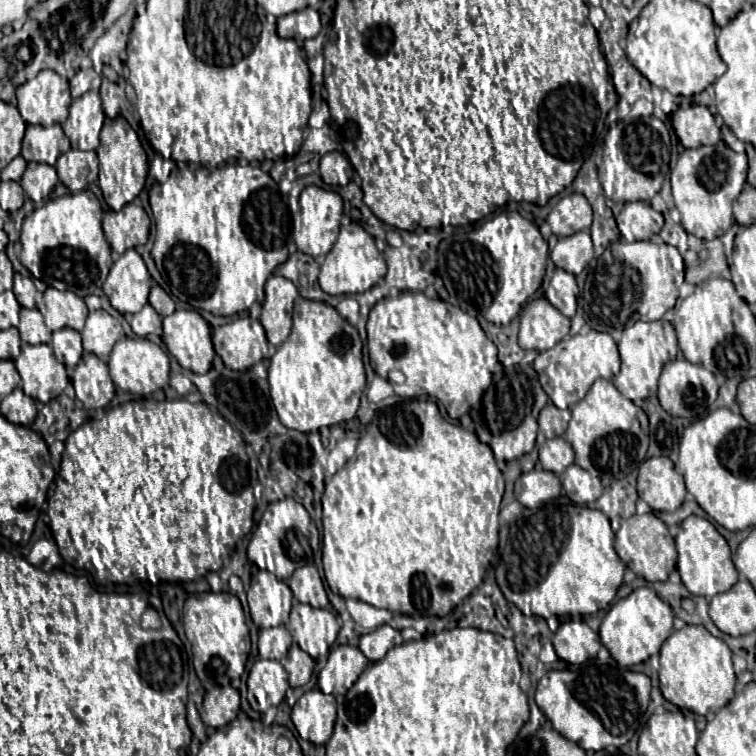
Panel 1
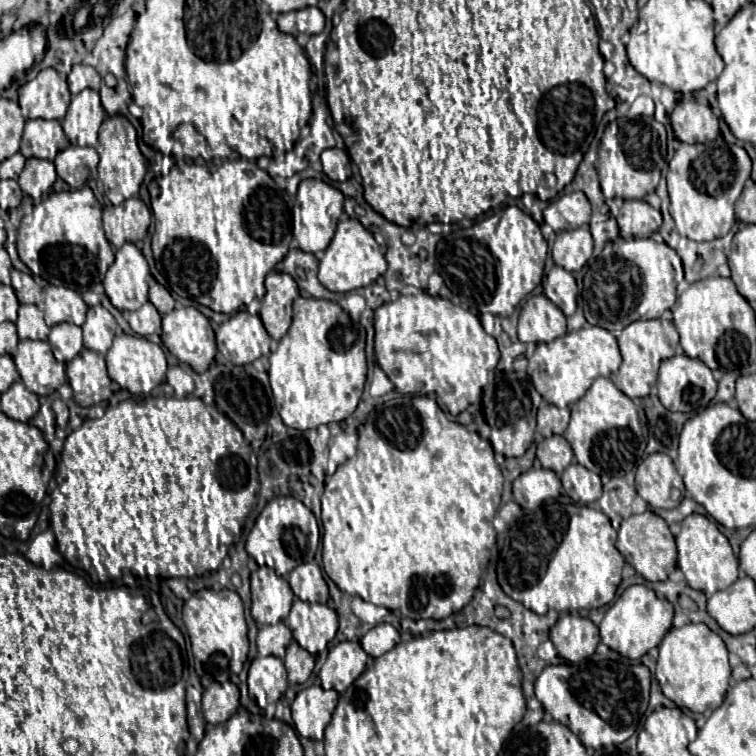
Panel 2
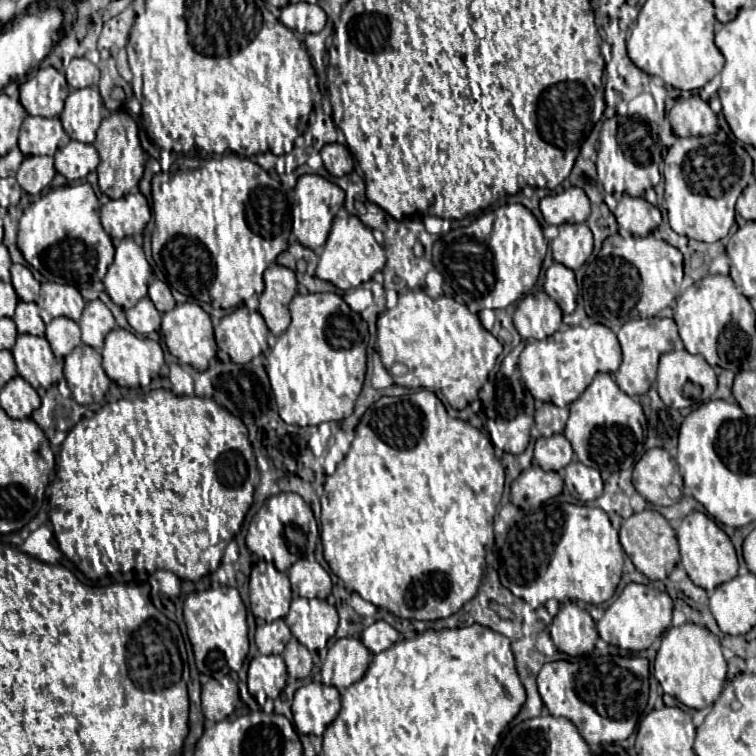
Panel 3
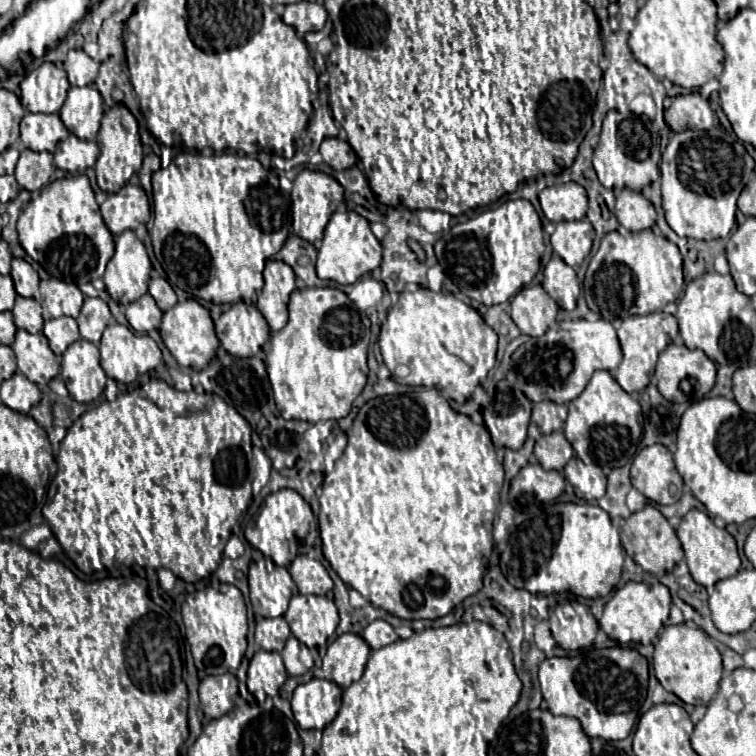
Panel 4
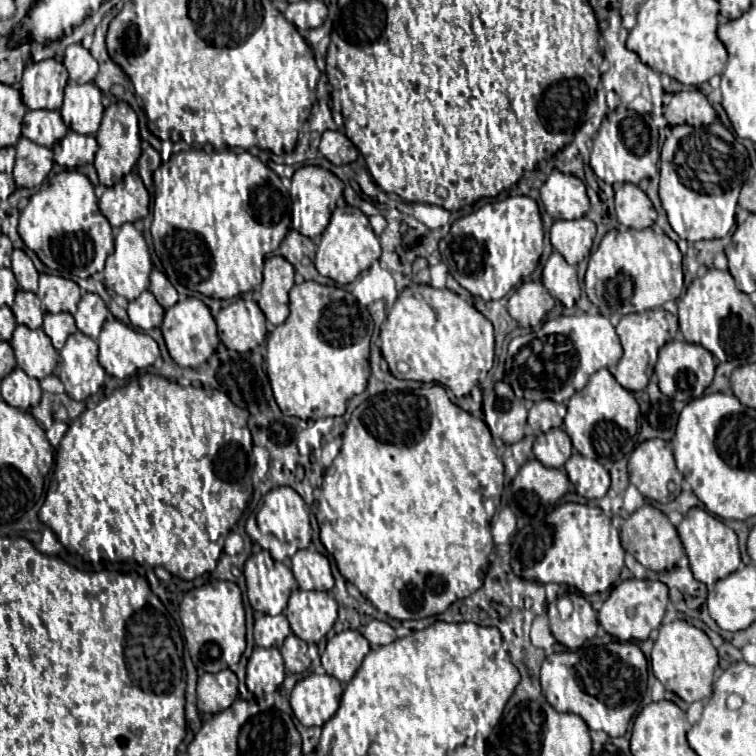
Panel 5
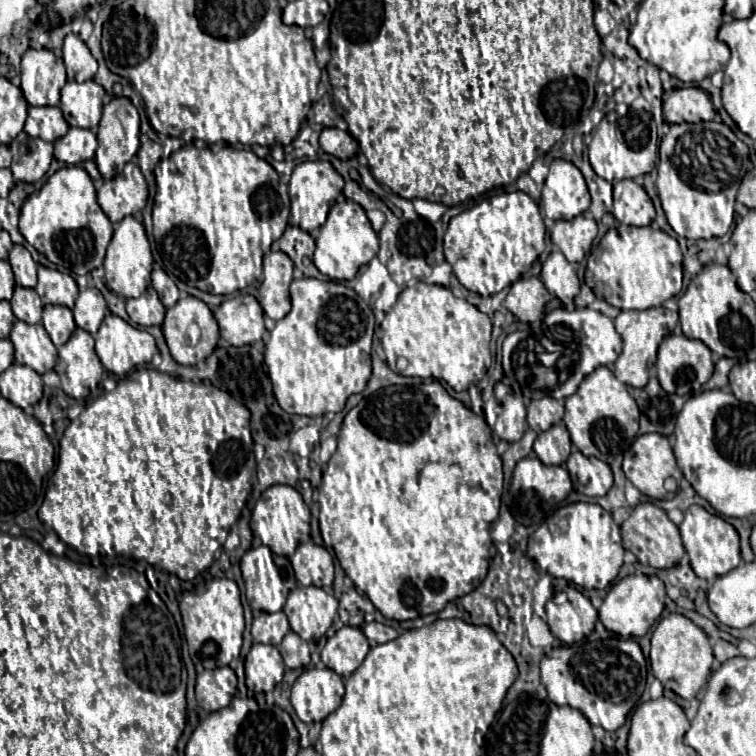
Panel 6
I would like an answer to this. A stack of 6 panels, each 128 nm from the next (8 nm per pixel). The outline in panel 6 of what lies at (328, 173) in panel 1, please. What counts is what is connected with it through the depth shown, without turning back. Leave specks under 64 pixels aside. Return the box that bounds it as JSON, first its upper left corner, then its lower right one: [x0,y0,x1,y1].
[320,128,358,160]

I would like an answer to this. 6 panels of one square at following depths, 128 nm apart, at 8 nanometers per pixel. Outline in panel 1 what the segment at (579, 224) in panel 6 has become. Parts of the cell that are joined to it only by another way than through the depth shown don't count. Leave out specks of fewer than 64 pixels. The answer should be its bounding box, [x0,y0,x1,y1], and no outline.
[550,232,594,274]

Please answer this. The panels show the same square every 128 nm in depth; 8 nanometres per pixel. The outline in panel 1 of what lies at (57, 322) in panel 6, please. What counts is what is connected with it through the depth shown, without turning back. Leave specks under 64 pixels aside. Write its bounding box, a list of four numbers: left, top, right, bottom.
[52,328,82,368]

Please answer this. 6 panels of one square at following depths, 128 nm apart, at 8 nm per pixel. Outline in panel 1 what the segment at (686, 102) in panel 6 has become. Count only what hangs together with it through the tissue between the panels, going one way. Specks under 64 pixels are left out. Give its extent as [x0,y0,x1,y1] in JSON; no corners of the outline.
[672,104,720,148]

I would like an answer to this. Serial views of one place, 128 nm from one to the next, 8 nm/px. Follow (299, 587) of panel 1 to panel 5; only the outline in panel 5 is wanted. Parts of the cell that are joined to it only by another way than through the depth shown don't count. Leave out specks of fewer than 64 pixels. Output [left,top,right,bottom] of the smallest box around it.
[292,550,334,590]

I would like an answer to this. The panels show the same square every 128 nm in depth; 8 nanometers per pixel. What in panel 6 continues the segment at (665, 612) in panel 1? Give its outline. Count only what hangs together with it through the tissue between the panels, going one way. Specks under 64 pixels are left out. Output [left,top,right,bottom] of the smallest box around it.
[598,576,666,638]

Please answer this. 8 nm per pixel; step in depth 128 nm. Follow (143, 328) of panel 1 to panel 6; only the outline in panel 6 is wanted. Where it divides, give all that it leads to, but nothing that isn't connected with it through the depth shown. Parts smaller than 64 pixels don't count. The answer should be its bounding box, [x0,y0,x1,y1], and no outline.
[126,286,166,326]

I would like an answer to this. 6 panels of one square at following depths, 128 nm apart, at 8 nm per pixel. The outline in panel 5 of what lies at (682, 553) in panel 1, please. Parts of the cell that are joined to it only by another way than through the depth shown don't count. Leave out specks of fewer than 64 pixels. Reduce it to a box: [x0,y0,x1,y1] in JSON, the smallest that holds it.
[676,508,740,586]

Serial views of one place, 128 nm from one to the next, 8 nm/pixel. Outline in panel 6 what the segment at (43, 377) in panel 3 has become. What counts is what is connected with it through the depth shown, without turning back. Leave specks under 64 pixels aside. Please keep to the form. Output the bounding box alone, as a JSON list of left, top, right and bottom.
[10,320,58,374]

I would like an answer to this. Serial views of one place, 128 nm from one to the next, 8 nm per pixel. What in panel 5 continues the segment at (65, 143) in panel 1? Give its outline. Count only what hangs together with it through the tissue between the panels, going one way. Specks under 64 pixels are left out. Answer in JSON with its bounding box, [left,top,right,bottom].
[22,110,68,148]

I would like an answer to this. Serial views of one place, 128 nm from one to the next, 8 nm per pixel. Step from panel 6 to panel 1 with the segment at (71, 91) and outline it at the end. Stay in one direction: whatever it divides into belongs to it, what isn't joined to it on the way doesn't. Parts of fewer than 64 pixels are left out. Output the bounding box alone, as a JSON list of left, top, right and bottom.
[64,92,104,150]

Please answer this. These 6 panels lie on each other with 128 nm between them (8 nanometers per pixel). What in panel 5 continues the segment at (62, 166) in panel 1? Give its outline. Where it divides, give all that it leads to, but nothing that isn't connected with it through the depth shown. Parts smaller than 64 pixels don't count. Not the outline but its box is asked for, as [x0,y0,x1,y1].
[52,132,98,170]

